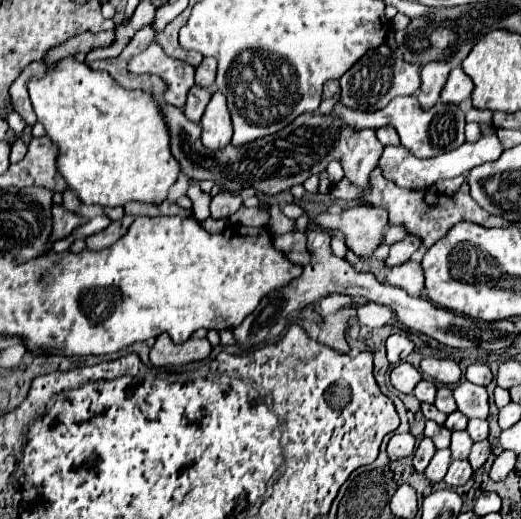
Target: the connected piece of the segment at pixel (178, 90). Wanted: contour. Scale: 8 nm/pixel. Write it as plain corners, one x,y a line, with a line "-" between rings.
151,43
143,53
135,55
129,61
129,73
157,73
167,83
163,99
179,109
185,105
185,97
195,85
195,69
179,59
165,55
165,51
157,47
157,43

